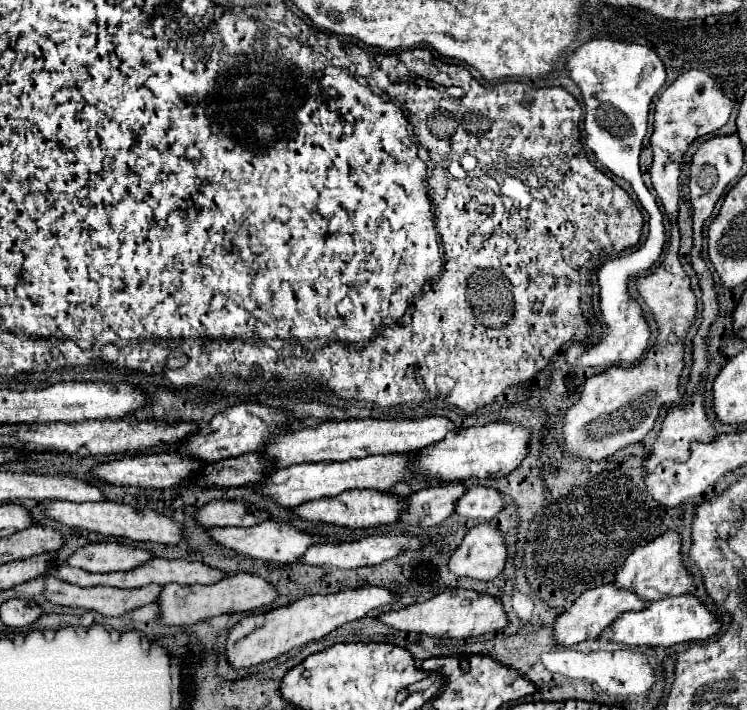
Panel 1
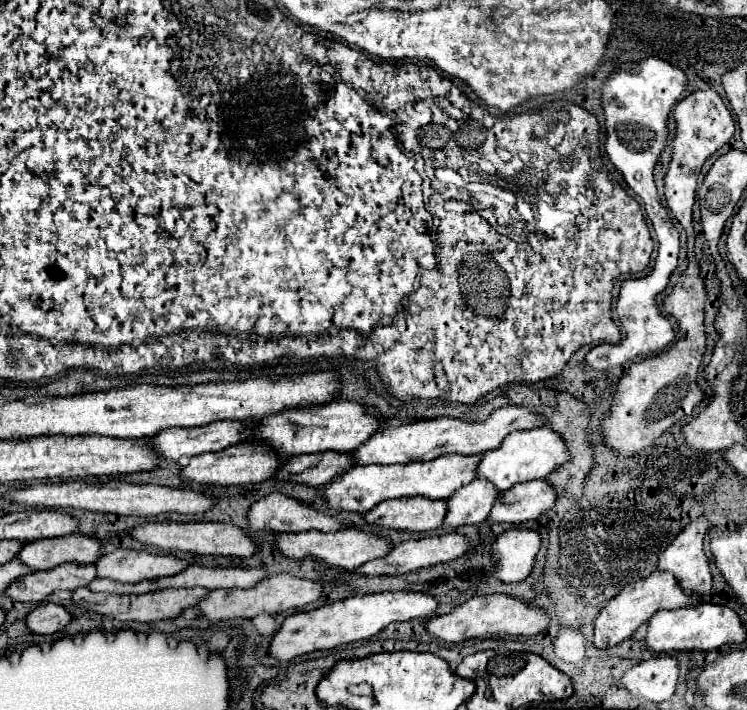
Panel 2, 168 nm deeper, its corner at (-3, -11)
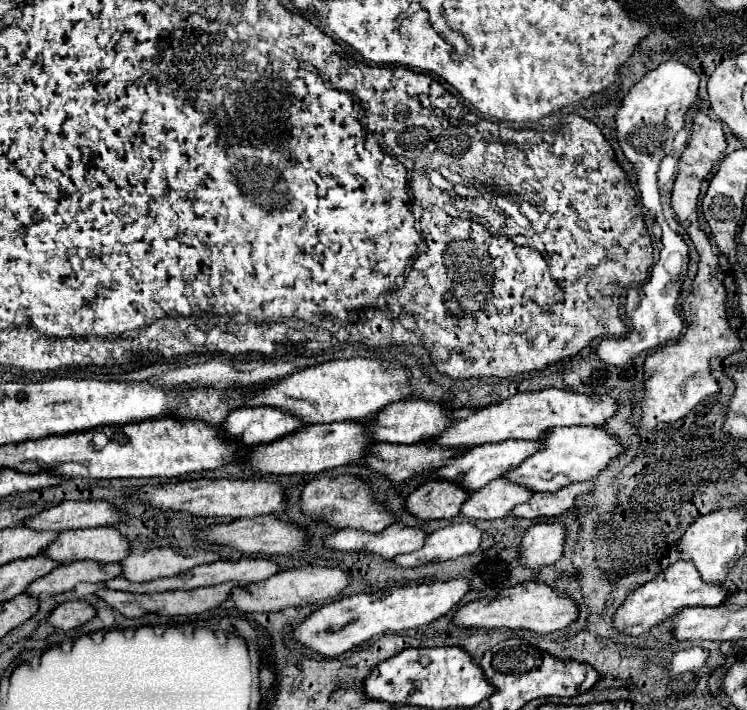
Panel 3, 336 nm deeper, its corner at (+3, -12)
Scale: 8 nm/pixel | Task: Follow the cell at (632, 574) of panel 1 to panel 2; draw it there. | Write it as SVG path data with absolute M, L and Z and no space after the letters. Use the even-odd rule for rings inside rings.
M703 519L689 523L659 555L655 571L673 573L685 595L705 595L711 591L711 571L703 551L703 535L709 525Z

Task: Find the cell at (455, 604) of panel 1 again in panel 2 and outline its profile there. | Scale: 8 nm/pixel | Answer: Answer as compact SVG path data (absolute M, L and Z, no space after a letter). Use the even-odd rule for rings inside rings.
M483 595L483 597L471 597L463 605L455 607L447 615L431 617L425 621L425 629L435 635L437 639L443 639L447 643L461 643L475 637L499 637L499 635L511 635L511 637L527 637L541 633L549 623L549 617L543 615L543 611L529 607L525 601L507 597L507 595Z

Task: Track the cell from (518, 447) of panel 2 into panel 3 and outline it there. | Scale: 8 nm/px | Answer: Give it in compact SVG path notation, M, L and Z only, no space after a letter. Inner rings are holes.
M599 426L555 428L555 432L549 434L549 440L541 442L545 444L545 452L537 452L537 456L531 456L525 460L525 464L521 464L521 468L507 472L503 478L517 480L519 484L529 484L529 488L537 488L541 492L555 492L573 482L587 482L597 478L611 460L617 460L625 452L621 440Z

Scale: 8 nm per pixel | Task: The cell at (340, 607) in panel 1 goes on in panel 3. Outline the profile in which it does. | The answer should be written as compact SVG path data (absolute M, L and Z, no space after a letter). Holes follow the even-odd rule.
M457 578L457 580L447 580L447 582L429 582L429 584L395 588L389 592L359 594L361 598L347 596L339 602L333 602L315 610L295 630L295 640L315 652L321 652L323 656L331 656L331 658L341 656L343 652L351 650L353 646L377 634L401 632L401 630L431 624L433 620L445 616L451 608L455 608L469 590L471 590L471 582L467 578Z

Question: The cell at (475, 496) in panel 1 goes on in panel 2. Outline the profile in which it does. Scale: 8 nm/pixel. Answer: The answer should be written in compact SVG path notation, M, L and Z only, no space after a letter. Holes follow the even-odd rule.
M535 479L527 483L513 485L507 491L501 491L489 513L489 521L497 523L525 523L535 521L555 503L555 491L547 481Z

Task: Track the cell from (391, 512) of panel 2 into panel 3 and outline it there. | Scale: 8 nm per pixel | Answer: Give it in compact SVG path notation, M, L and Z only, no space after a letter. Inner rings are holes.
M429 480L419 484L407 498L407 508L421 520L459 516L461 504L469 498L469 490L449 480Z

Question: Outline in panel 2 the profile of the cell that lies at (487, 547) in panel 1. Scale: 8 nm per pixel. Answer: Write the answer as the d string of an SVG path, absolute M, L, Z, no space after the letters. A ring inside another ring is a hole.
M519 527L501 533L491 545L495 577L503 583L523 581L533 567L533 559L539 553L539 545L541 537L533 529Z

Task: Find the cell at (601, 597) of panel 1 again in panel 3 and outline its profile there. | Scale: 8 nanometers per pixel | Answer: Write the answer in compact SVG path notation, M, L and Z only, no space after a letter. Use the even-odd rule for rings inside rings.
M679 560L673 566L665 568L665 572L661 572L655 580L643 584L641 588L637 588L627 600L625 604L615 612L613 620L615 620L615 628L619 632L631 634L631 636L639 636L643 632L649 632L655 624L671 618L673 614L677 614L681 608L691 608L691 606L719 606L725 598L729 596L729 590L725 590L719 582L705 582L701 580L699 570L695 568L693 562L689 560Z

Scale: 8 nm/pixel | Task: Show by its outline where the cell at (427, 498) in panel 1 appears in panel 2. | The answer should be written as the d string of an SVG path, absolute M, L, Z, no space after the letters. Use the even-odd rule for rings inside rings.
M475 479L461 487L449 499L445 499L447 515L443 519L443 527L455 529L459 525L483 523L493 507L497 493L499 491L485 479Z

